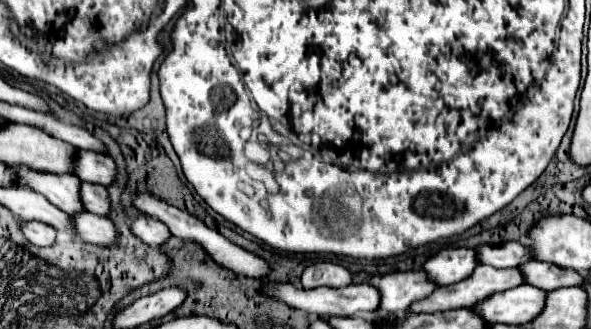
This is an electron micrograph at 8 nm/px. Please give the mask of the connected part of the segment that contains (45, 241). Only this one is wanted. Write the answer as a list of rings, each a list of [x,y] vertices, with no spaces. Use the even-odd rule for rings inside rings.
[[[37,221],[23,223],[23,233],[37,247],[51,247],[57,241],[57,231],[53,231],[53,227],[47,227],[45,223],[37,223]]]

